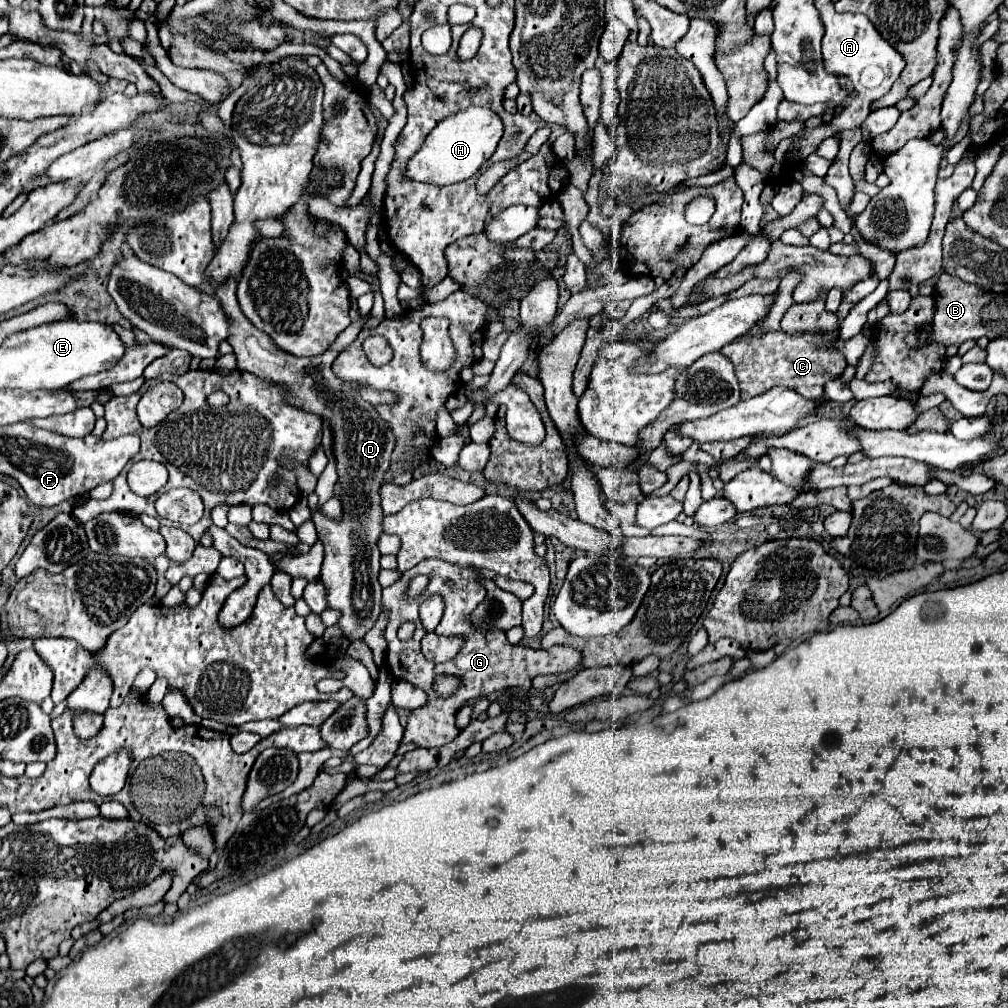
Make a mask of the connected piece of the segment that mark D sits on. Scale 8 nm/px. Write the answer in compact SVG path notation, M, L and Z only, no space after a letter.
M227 277L225 281L219 281L215 285L215 297L221 303L223 313L229 317L229 337L227 343L233 347L237 355L237 367L241 371L249 371L259 375L261 379L269 379L273 383L281 383L289 387L289 401L301 409L319 413L323 421L329 421L335 433L335 457L337 457L337 493L343 495L343 507L345 515L339 523L325 519L321 513L315 513L315 527L317 535L321 537L325 545L325 561L321 567L321 583L325 587L325 599L327 609L337 609L341 613L337 627L343 631L345 639L363 639L365 633L375 625L379 613L381 613L381 585L377 581L379 577L379 549L377 539L381 535L379 521L383 519L381 507L379 507L379 477L387 471L387 465L391 461L391 451L395 447L395 437L391 429L387 429L387 423L379 417L375 417L373 405L351 393L349 389L343 389L341 379L337 379L331 373L333 361L339 357L343 349L347 349L365 321L367 315L361 315L357 323L351 323L335 343L321 355L315 357L293 357L291 353L279 349L267 333L255 329L247 317L243 317L237 297L235 297L237 281L233 277Z

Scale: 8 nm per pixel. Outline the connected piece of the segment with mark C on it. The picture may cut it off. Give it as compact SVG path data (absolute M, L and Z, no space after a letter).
M783 331L767 333L763 337L741 337L739 341L733 341L733 345L727 345L721 353L735 365L735 375L739 379L741 399L751 399L755 395L761 395L769 391L775 385L789 387L797 393L801 393L807 399L815 399L823 395L823 383L839 377L847 361L837 351L825 351L825 343L831 343L837 339L837 331L833 335L817 335L817 333L797 333L789 335Z

